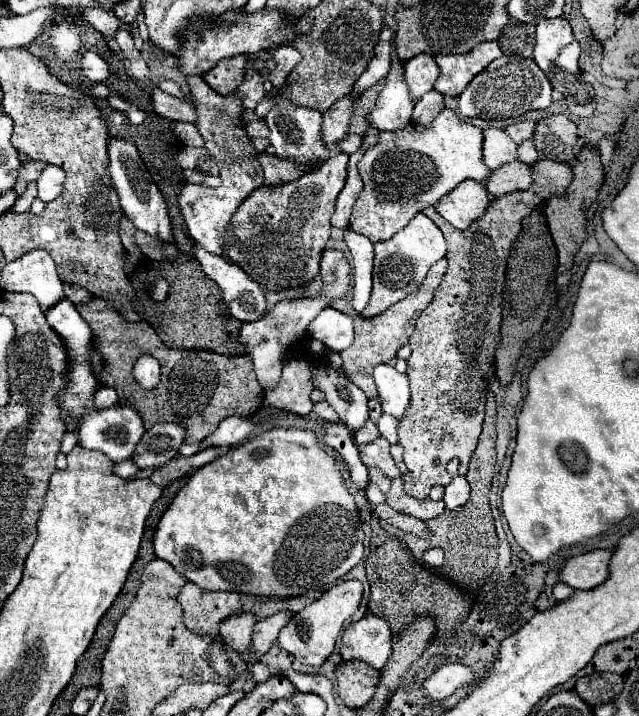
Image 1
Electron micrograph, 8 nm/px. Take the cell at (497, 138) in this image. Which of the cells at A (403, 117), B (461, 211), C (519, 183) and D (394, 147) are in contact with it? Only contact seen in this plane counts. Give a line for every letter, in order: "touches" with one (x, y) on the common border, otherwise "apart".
A: apart
B: apart
C: touches (505, 163)
D: touches (483, 152)

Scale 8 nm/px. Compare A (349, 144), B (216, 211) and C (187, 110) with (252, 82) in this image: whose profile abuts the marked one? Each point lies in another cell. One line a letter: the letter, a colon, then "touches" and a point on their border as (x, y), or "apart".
A: apart
B: touches (242, 99)
C: apart

